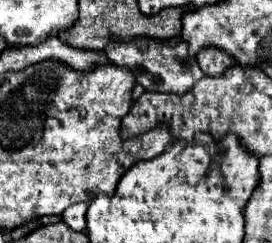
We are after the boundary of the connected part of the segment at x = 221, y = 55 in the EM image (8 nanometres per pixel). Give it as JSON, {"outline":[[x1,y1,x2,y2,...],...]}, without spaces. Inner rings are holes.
{"outline":[[212,46,200,50,196,54,196,60,198,60,198,64,206,76,220,76,226,68,236,64,236,60,232,56,228,56,224,50,212,48]]}

